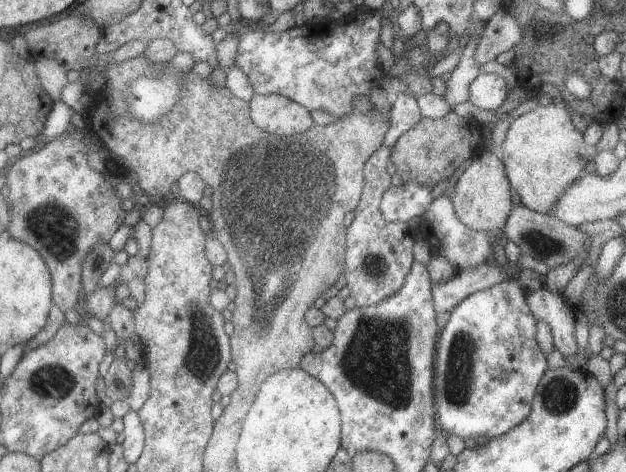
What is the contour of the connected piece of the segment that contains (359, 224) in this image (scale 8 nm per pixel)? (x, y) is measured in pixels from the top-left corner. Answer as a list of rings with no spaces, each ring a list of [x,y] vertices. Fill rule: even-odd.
[[[381,145],[366,160],[362,170],[364,187],[361,199],[354,208],[354,220],[345,228],[342,276],[356,308],[368,308],[390,298],[390,294],[402,286],[414,261],[411,247],[416,234],[413,227],[400,221],[386,222],[378,208],[382,194],[391,186],[391,178],[386,173],[390,152],[388,146]]]

